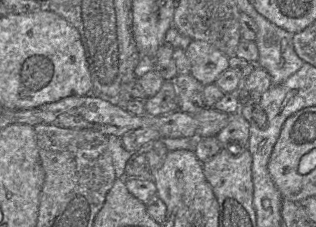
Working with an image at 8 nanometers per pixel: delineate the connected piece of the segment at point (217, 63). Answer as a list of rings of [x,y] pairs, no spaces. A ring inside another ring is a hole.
[[[192,40],[185,54],[191,65],[189,74],[203,86],[214,83],[219,75],[230,68],[228,55],[201,40]]]

